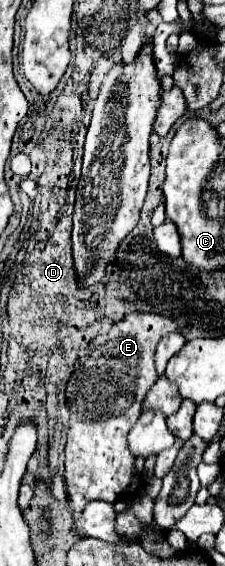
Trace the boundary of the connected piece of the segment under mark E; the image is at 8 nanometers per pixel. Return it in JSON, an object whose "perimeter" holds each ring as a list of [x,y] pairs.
{"perimeter":[[[128,314],[122,322],[116,322],[112,330],[104,336],[94,338],[88,348],[76,360],[76,368],[66,384],[66,400],[70,408],[70,428],[66,440],[66,486],[68,496],[74,508],[74,516],[78,516],[90,500],[114,502],[124,496],[136,496],[142,486],[142,478],[134,474],[134,458],[128,452],[126,436],[130,428],[140,418],[140,404],[150,390],[150,386],[158,380],[154,354],[160,338],[168,332],[176,330],[176,322],[158,314]]]}

